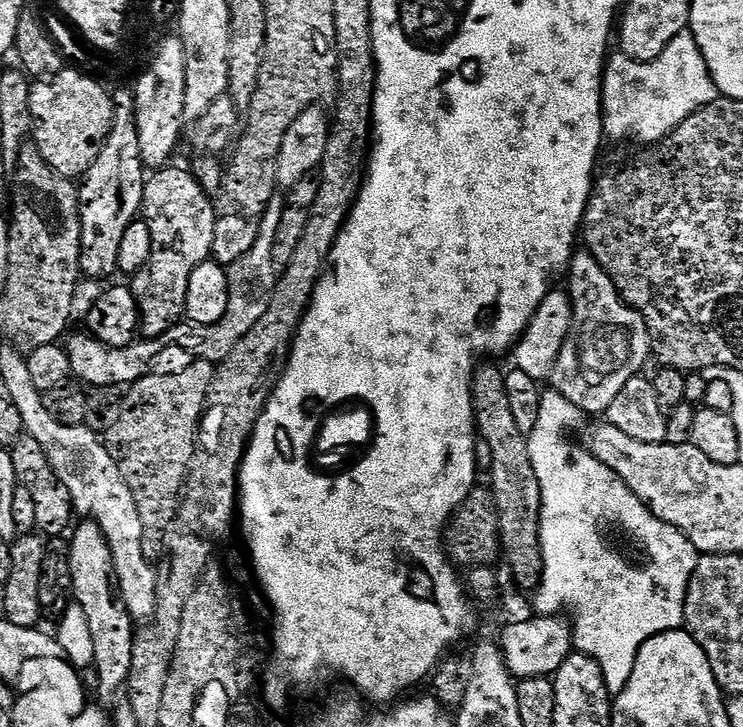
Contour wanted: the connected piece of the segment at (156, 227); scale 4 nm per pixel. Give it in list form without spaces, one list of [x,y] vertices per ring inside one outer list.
[[[165,166],[153,171],[147,177],[144,186],[144,203],[142,209],[143,219],[152,235],[152,243],[163,258],[170,258],[182,265],[182,270],[192,272],[199,264],[205,263],[212,256],[214,246],[214,230],[218,217],[218,210],[212,205],[213,197],[205,192],[196,176],[184,168]]]

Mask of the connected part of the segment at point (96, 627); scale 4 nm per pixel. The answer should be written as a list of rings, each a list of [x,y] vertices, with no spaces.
[[[84,521],[86,522],[72,536],[68,566],[74,590],[73,599],[82,606],[83,616],[94,640],[93,665],[98,676],[98,700],[101,705],[110,706],[117,699],[116,690],[123,689],[128,681],[136,628],[129,610],[121,600],[119,580],[109,543],[95,521]]]

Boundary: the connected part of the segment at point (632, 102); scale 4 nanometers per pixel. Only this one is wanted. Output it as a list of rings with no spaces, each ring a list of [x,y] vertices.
[[[684,29],[652,61],[638,62],[621,52],[605,63],[601,79],[601,112],[607,139],[636,136],[645,144],[659,143],[692,113],[720,98],[708,74],[691,29]]]

